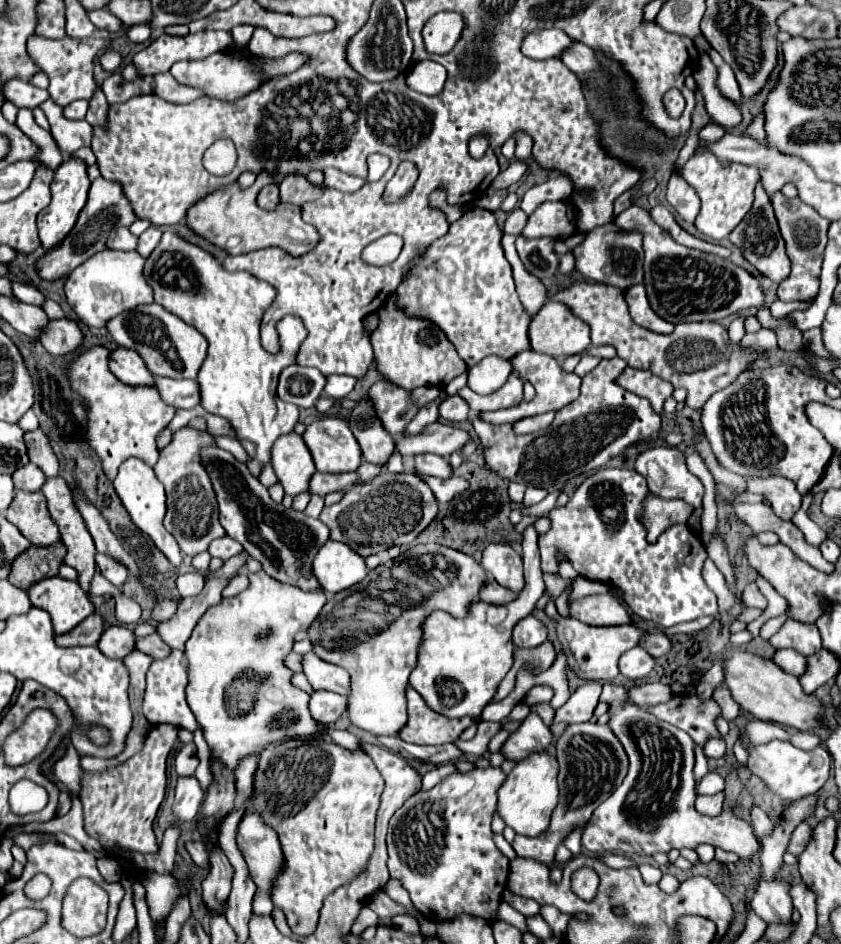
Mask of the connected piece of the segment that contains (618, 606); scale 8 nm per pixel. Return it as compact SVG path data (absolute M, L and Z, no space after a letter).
M610 592L592 594L572 602L570 616L590 626L620 626L632 622L626 606Z

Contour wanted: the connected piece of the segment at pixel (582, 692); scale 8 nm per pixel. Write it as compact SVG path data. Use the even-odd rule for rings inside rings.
M586 682L582 684L572 696L570 700L556 710L556 722L568 722L568 724L578 724L578 722L586 722L592 718L594 708L598 704L602 692L602 684L598 682Z

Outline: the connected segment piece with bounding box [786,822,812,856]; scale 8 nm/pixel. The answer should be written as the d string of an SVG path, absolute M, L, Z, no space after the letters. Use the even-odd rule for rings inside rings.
M802 822L802 824L794 830L794 834L792 834L792 838L790 838L790 844L788 844L786 852L794 854L794 856L800 856L800 852L806 848L810 836L812 836L812 826L808 826L806 822Z

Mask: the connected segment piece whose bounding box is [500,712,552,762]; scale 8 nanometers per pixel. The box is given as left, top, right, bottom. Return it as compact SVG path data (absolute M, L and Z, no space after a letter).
M530 712L528 718L520 724L520 728L504 742L500 754L506 760L522 760L532 752L544 752L552 742L550 728L538 718L536 712Z

